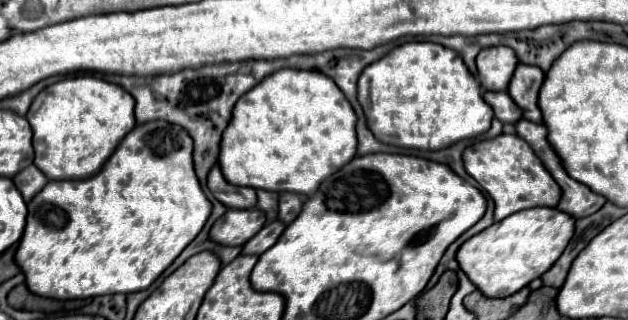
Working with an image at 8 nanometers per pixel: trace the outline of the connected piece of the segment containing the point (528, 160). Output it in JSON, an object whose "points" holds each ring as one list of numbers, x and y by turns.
{"points":[[504,133,496,139,470,145,464,151,464,167,494,199,494,221,502,221,508,215,530,207,556,207,562,197,560,185,554,181,554,177,550,177,534,149,530,149,530,145,526,145,526,141,522,141,518,135]]}

